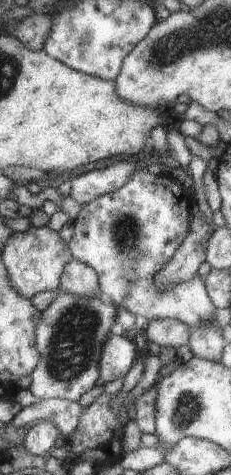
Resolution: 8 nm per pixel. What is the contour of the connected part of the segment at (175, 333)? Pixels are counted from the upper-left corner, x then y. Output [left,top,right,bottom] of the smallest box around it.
[144,318,191,349]

